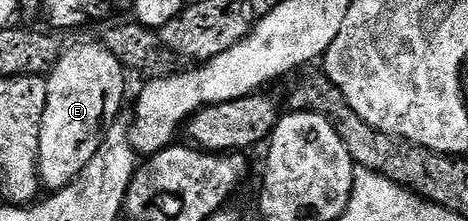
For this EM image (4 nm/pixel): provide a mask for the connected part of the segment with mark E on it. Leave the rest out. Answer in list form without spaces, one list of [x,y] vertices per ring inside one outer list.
[[[94,41],[94,43],[78,43],[75,47],[67,46],[62,52],[60,61],[50,70],[50,74],[46,79],[47,83],[47,104],[44,108],[44,117],[42,128],[39,135],[39,155],[38,155],[38,177],[43,188],[47,187],[47,192],[53,193],[66,187],[69,183],[73,183],[78,178],[78,174],[82,172],[88,165],[88,161],[92,161],[92,157],[96,157],[96,153],[102,148],[102,139],[106,136],[107,127],[119,122],[120,115],[118,110],[122,107],[122,98],[126,95],[126,75],[122,63],[118,58],[110,52],[101,41]]]

